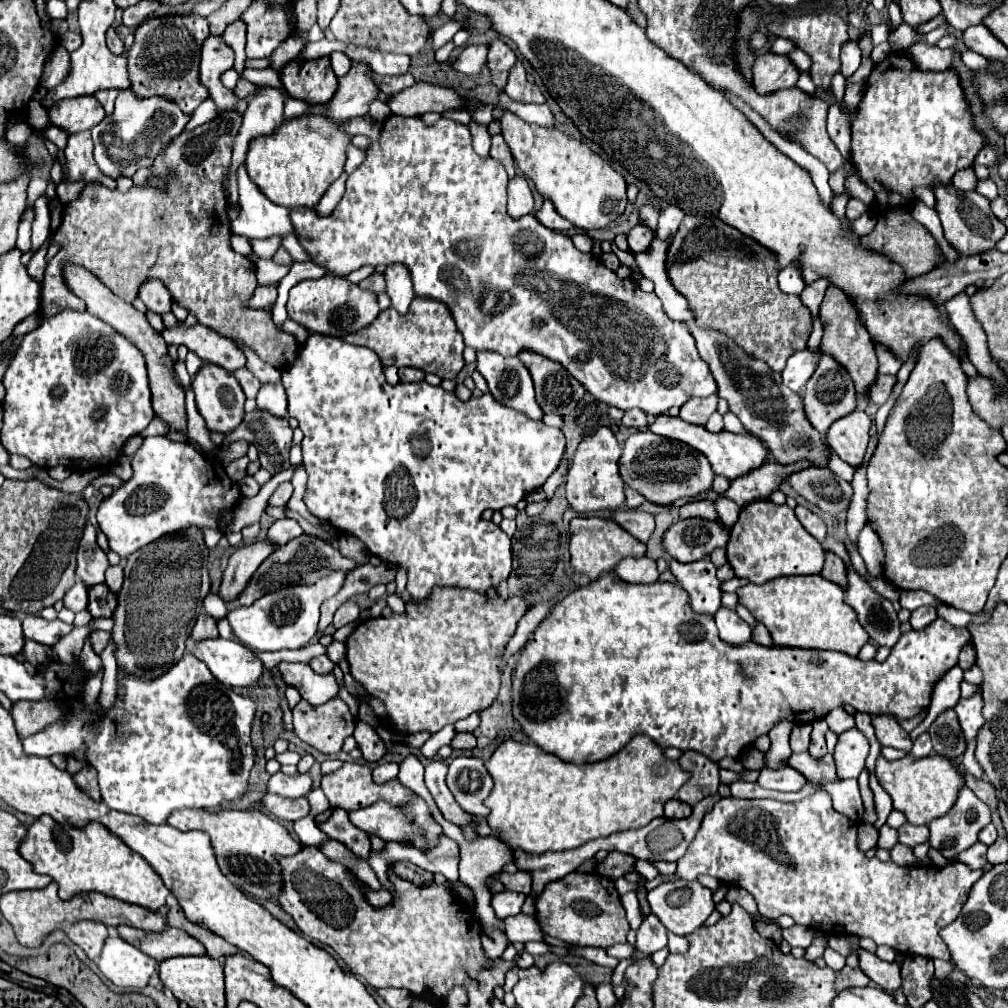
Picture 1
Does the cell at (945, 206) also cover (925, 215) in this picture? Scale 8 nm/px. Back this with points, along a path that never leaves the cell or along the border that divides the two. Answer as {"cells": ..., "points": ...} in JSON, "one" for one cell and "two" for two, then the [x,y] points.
{"cells":"two","points":[[934,208],[938,212],[940,222],[942,222],[946,240],[961,255]]}

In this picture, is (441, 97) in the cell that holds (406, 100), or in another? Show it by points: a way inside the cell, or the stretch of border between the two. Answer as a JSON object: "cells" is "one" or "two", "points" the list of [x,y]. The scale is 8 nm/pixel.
{"cells":"one","points":[[423,91]]}

